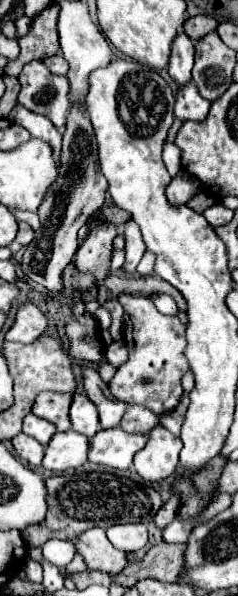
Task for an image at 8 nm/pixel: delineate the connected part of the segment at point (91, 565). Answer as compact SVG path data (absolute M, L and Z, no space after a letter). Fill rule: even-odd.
M90 529L80 535L76 541L78 553L84 557L88 569L104 571L112 577L118 577L124 567L128 565L128 557L124 551L118 551L108 539L102 529Z

